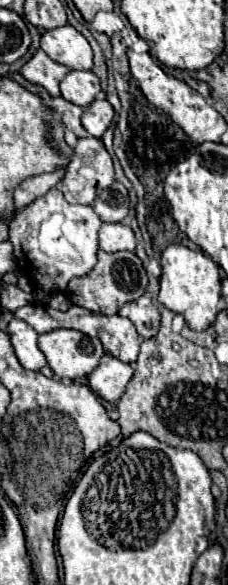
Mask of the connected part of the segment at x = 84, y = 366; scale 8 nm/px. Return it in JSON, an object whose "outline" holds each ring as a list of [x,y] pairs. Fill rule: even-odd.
{"outline":[[[67,328],[41,334],[39,350],[45,354],[55,376],[71,380],[81,380],[91,374],[105,354],[99,338],[89,338],[79,330]]]}

